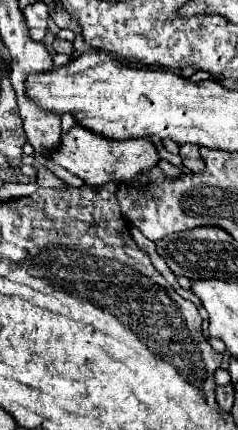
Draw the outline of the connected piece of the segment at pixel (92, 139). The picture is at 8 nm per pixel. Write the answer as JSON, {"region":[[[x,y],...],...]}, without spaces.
{"region":[[[75,125],[69,133],[61,137],[61,147],[53,155],[53,161],[65,167],[69,173],[81,177],[87,185],[103,185],[109,181],[125,183],[141,173],[157,167],[161,161],[157,147],[151,139],[135,139],[135,141],[105,141],[105,137],[95,137],[91,131]]]}

